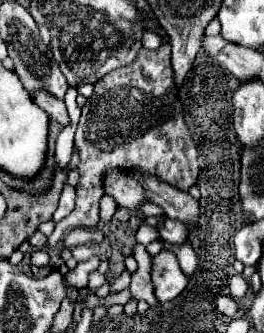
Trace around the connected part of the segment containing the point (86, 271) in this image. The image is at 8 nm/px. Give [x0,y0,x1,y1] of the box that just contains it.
[65,255,99,289]

